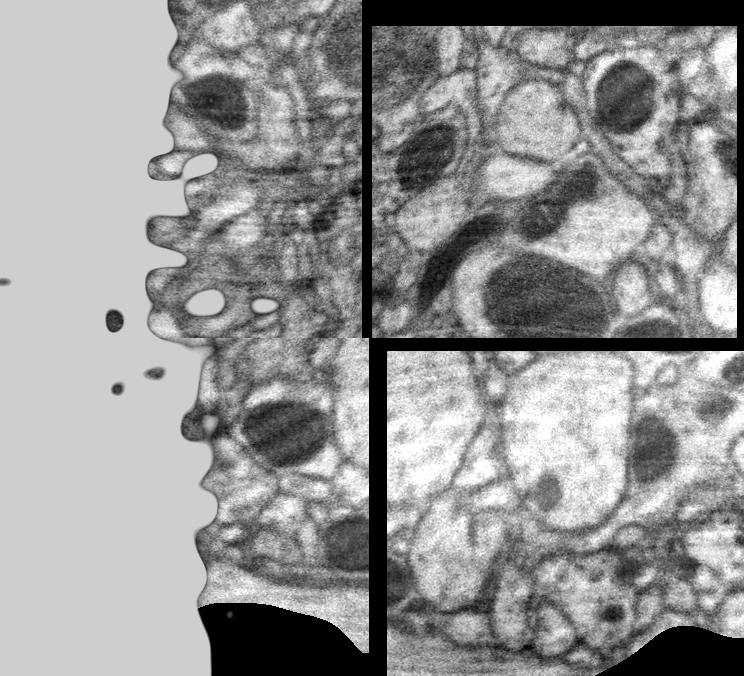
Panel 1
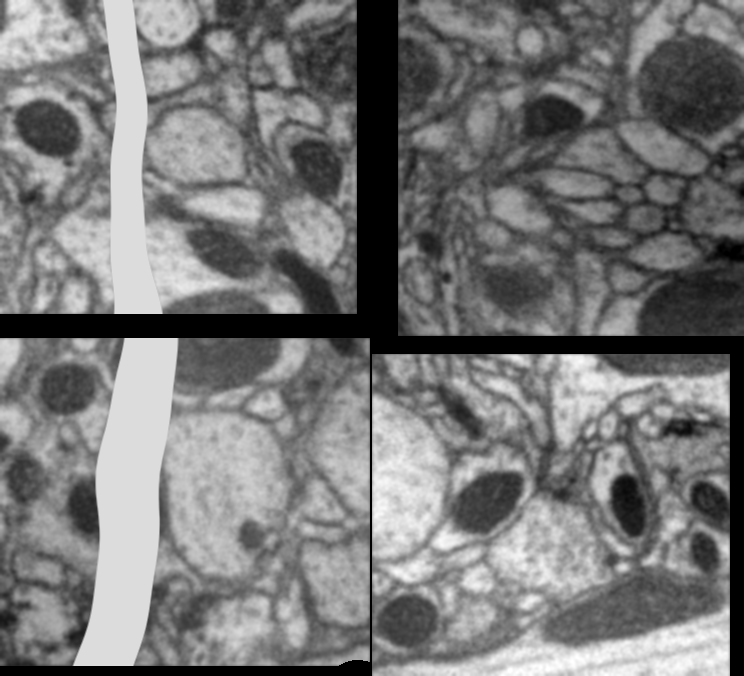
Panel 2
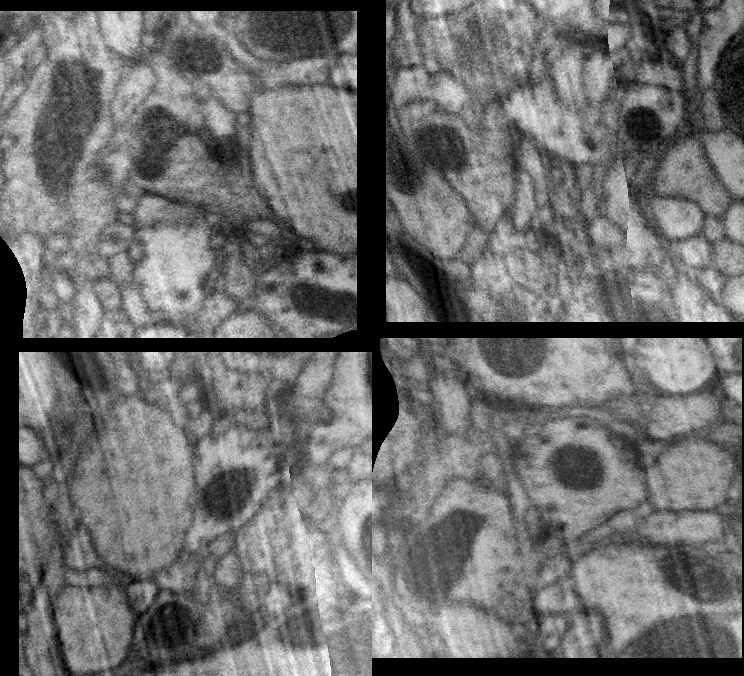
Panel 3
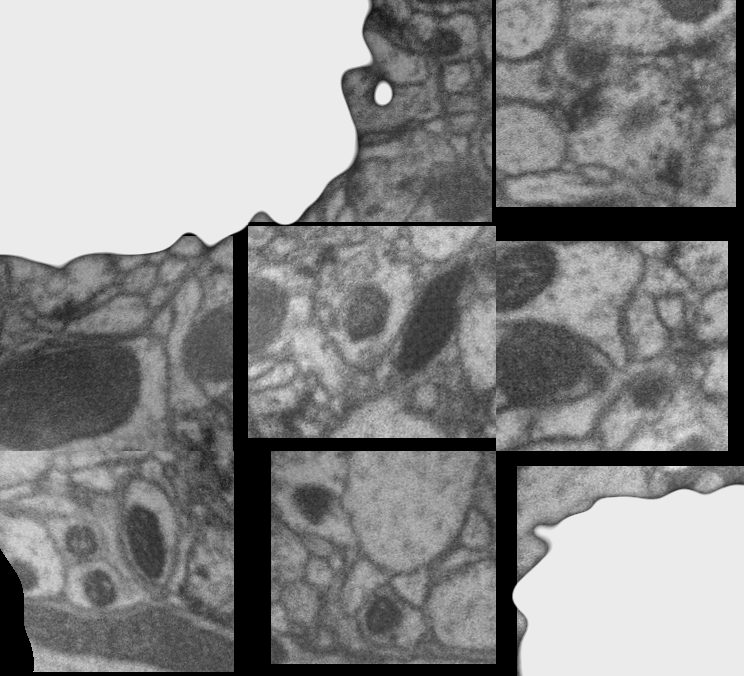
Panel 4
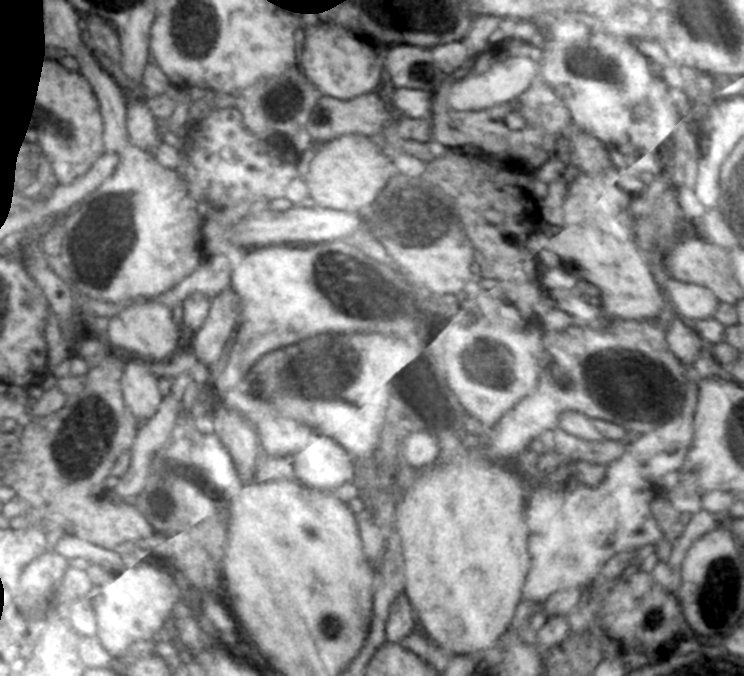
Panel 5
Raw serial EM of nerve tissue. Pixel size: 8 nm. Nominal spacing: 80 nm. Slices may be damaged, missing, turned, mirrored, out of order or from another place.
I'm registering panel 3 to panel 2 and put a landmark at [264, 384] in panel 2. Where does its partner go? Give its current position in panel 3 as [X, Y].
[350, 51]

